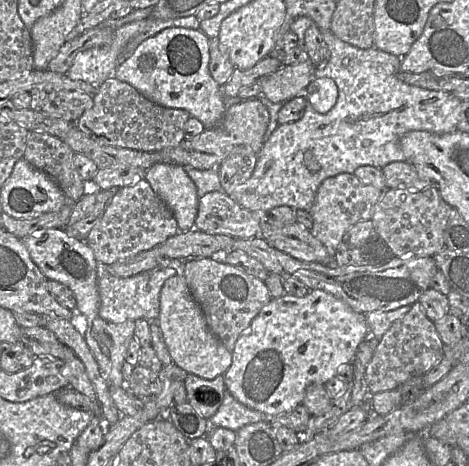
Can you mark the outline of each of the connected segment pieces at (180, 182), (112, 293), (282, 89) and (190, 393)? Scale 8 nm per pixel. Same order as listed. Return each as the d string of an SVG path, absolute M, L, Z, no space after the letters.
M156 163L145 171L144 178L172 211L180 232L195 229L199 197L186 169L174 163Z
M97 262L98 289L100 294L99 316L111 323L122 323L126 320L155 320L160 314L160 292L165 281L178 274L178 271L168 266L158 266L155 269L120 278L110 274L108 265Z
M308 59L282 66L260 81L262 95L273 103L285 103L305 91L315 77L316 66Z
M188 374L184 379L187 391L187 401L205 419L210 419L223 402L226 386L224 376L212 380Z

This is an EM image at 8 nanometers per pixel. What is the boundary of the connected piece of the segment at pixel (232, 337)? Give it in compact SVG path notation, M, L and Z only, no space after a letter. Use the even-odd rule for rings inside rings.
M210 257L185 261L183 276L205 316L210 331L232 352L241 334L271 301L269 289L264 281Z

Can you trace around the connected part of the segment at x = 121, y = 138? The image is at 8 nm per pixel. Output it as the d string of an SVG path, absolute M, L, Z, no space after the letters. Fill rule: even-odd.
M109 78L97 87L93 106L77 120L75 126L95 142L145 152L159 152L184 140L190 114L178 108L160 106L138 92L130 84Z

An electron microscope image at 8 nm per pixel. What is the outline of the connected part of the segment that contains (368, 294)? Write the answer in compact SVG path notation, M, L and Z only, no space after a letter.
M236 238L231 250L239 250L256 258L270 273L285 278L296 278L311 290L324 290L337 298L345 301L354 311L367 314L372 311L391 311L402 306L413 305L420 296L430 288L433 276L438 271L433 257L392 257L387 263L380 266L349 266L337 267L334 265L323 265L318 262L307 262L298 260L267 243L263 238Z

